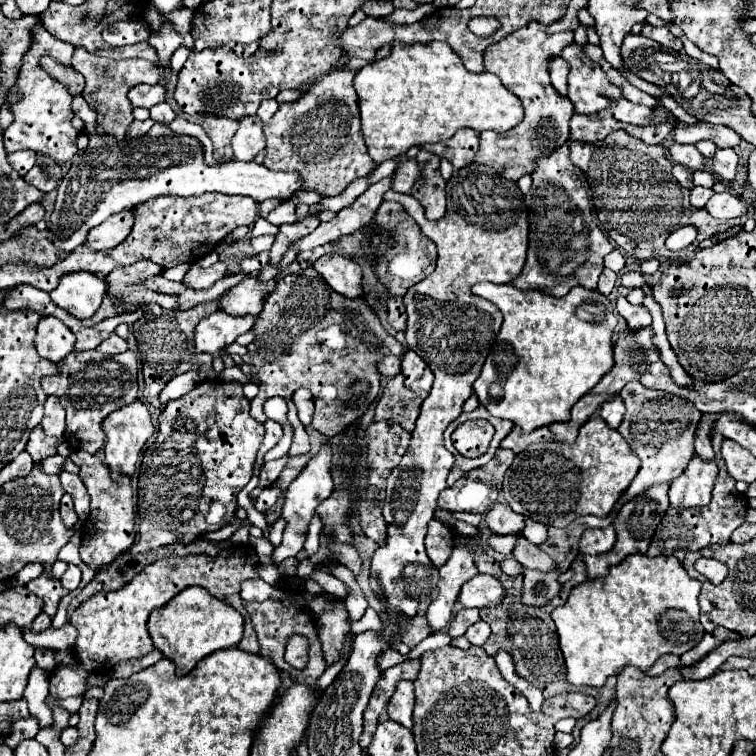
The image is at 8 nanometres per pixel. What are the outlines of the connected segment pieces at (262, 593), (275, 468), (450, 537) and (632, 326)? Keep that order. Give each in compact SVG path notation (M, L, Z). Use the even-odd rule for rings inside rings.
M247 579L241 583L241 599L245 601L265 601L275 593L275 587L271 587L263 579Z
M287 455L281 457L281 459L275 459L275 461L267 461L267 463L261 467L261 473L259 473L259 487L261 487L261 489L271 487L271 485L277 481L281 469L285 467L285 461L287 461Z
M429 521L429 531L425 537L425 547L427 547L427 555L433 561L435 567L441 567L447 563L447 559L451 557L455 545L455 535L447 525L441 525L439 521Z
M625 297L617 299L617 311L627 321L629 331L639 331L639 329L651 325L651 317L649 317L649 313L645 313L645 307L643 305L631 305Z

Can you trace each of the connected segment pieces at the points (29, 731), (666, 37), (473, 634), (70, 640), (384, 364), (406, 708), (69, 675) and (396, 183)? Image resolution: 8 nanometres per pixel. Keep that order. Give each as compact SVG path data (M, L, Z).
M27 717L23 721L17 721L17 725L13 725L13 737L5 737L5 745L9 745L11 749L15 749L21 741L25 739L33 739L39 731L39 725L37 725L37 719L35 717Z
M647 25L647 27L643 29L643 35L647 35L649 39L661 43L663 47L667 47L667 49L671 49L671 51L681 51L681 49L683 49L681 39L675 37L675 35L671 35L671 31L669 31L667 27L649 27L649 25Z
M479 621L477 625L471 625L469 631L465 633L469 643L475 645L475 647L483 647L483 643L487 641L489 635L491 635L491 629L489 629L489 625L485 621Z
M69 623L61 629L49 627L43 633L35 633L31 629L23 631L23 639L29 641L31 647L45 647L45 649L53 649L53 651L59 651L59 649L71 651L75 645L75 637L77 637L77 631Z
M383 357L381 361L377 361L377 371L385 377L395 377L401 373L401 359L399 357Z
M401 681L401 685L397 685L395 695L391 697L389 705L387 705L387 715L391 721L411 729L413 727L413 683L409 681Z
M75 663L75 669L71 667L57 667L49 679L49 693L53 697L65 699L65 697L77 697L87 691L87 681L89 673L85 673L79 663Z
M415 159L401 161L399 169L393 175L393 189L399 191L399 193L411 195L411 189L413 189L413 185L415 185L417 179L421 179L421 171L419 171L417 161Z

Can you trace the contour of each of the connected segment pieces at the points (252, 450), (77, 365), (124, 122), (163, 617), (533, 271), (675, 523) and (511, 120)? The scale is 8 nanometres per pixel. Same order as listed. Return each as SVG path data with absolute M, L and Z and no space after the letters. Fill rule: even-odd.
M221 379L203 381L185 397L169 401L159 415L157 437L145 451L139 469L139 539L129 551L143 553L167 543L191 543L233 521L237 495L253 477L255 455L263 441L263 433L263 423L249 415L249 401L243 395L241 383L227 383Z
M73 351L57 363L57 369L57 375L43 377L41 387L45 393L59 397L61 405L65 405L65 437L69 445L87 453L97 453L105 445L105 431L101 427L101 421L109 413L137 399L137 357L133 351L119 355L101 355L99 351Z
M77 47L73 53L73 69L77 69L87 85L83 89L83 99L89 103L93 111L97 111L97 127L105 129L109 135L117 139L125 139L125 133L133 121L133 105L127 99L127 91L139 83L149 83L155 85L161 81L161 71L155 63L141 61L141 59L125 59L125 61L115 61L115 59L105 59L91 55L89 51Z
M189 587L167 605L155 609L149 617L147 629L153 645L163 653L163 657L175 663L177 675L183 677L213 651L237 647L243 637L243 617L231 605L225 605L221 599L205 593L205 589Z
M563 145L557 153L541 157L531 177L533 187L525 195L529 209L529 251L527 263L513 285L517 289L541 289L543 293L553 293L553 297L563 297L573 287L597 289L603 257L615 247L593 217L587 189L569 159L569 147Z
M721 459L711 503L701 507L701 509L683 509L683 511L671 507L665 513L665 517L661 519L659 527L655 529L655 535L653 535L645 555L647 557L663 555L663 557L675 557L675 559L683 561L685 553L689 553L689 551L699 551L699 549L709 547L713 543L725 545L725 543L729 543L729 535L745 521L743 519L745 509L747 509L747 499L735 491L735 479L729 477L729 473L723 465L723 459Z
M433 41L433 45L393 45L387 59L375 61L357 71L355 87L359 95L363 123L361 131L365 137L365 145L369 149L369 155L377 163L393 159L419 143L447 141L463 127L469 127L477 133L483 133L487 129L505 133L523 119L523 105L519 97L505 89L505 85L501 85L501 79L493 73L469 73L463 67L461 57L445 41Z

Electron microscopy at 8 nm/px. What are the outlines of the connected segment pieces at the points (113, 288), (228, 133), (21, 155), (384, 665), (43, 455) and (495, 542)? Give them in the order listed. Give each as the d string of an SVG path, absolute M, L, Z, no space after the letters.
M137 261L129 267L115 269L107 277L107 295L115 297L119 301L113 301L117 307L117 313L133 313L141 305L157 303L163 309L174 309L177 306L175 295L165 295L147 289L145 279L159 275L161 267L151 265L151 261Z
M203 117L201 127L213 141L213 153L215 159L231 159L233 149L231 149L231 139L239 129L239 121L229 121L227 117Z
M17 151L17 153L11 153L9 155L9 163L11 167L23 177L37 161L37 155L33 151Z
M385 649L385 651L381 653L381 657L379 657L379 669L381 669L381 671L387 671L389 667L403 663L405 659L407 659L407 655L401 655L401 653L393 651L393 649Z
M35 427L31 431L31 439L27 443L27 451L31 453L33 461L39 463L51 455L57 455L57 447L63 443L65 439L63 437L49 437L43 433L41 427Z
M491 535L491 537L487 537L487 545L497 553L509 555L513 551L515 539L517 539L515 535Z

